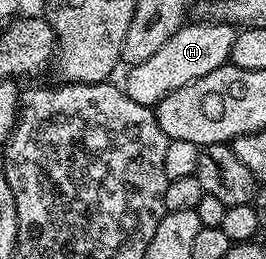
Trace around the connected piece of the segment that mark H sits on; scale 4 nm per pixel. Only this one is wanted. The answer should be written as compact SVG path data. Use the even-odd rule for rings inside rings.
M189 22L180 27L154 57L127 68L128 76L122 82L122 90L138 101L138 105L155 108L170 93L182 89L182 85L190 85L192 79L206 77L206 73L214 73L214 69L225 66L232 58L237 34L237 28L230 23Z

